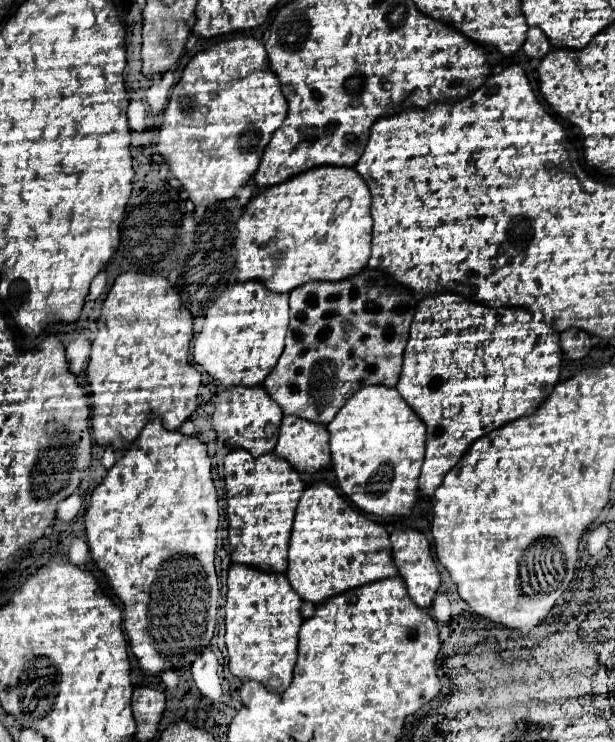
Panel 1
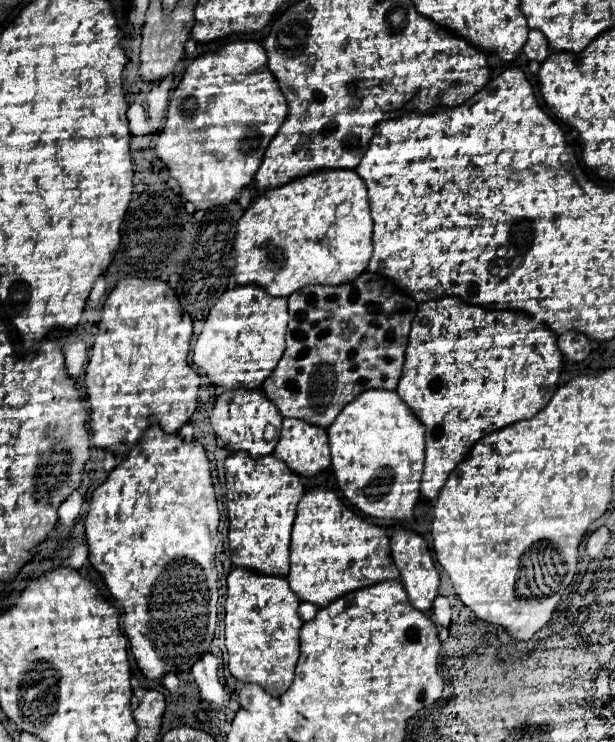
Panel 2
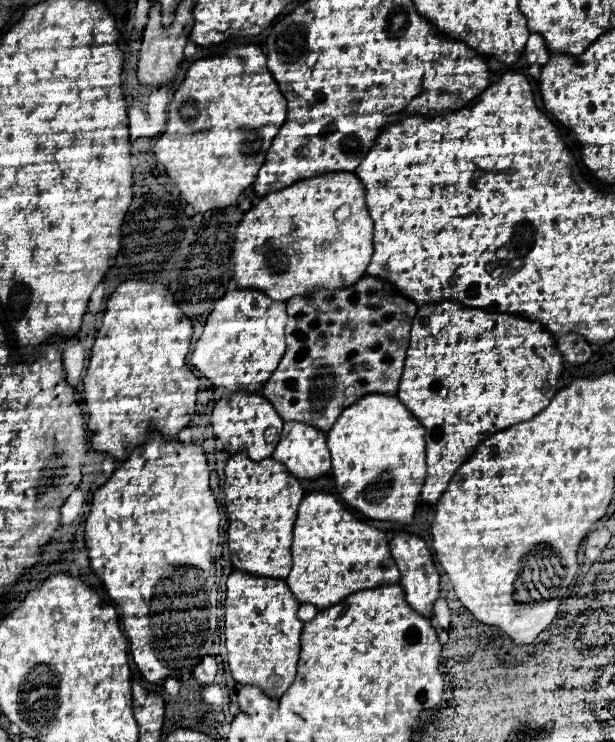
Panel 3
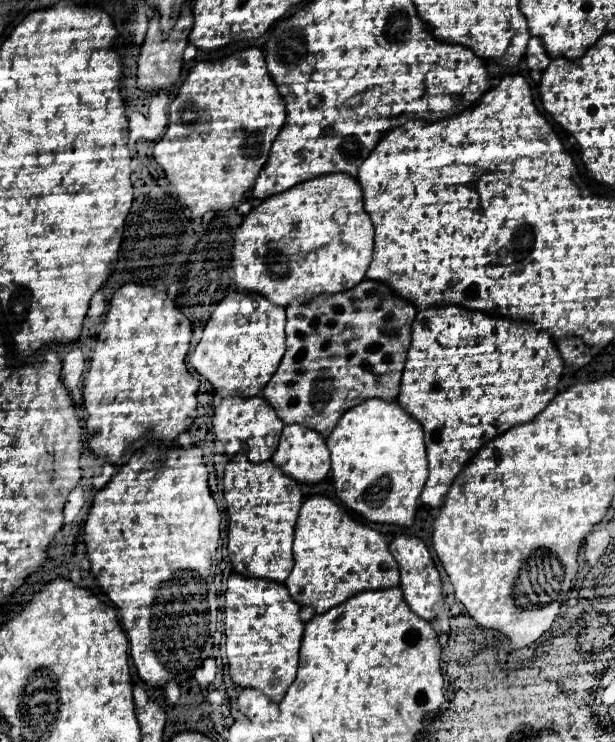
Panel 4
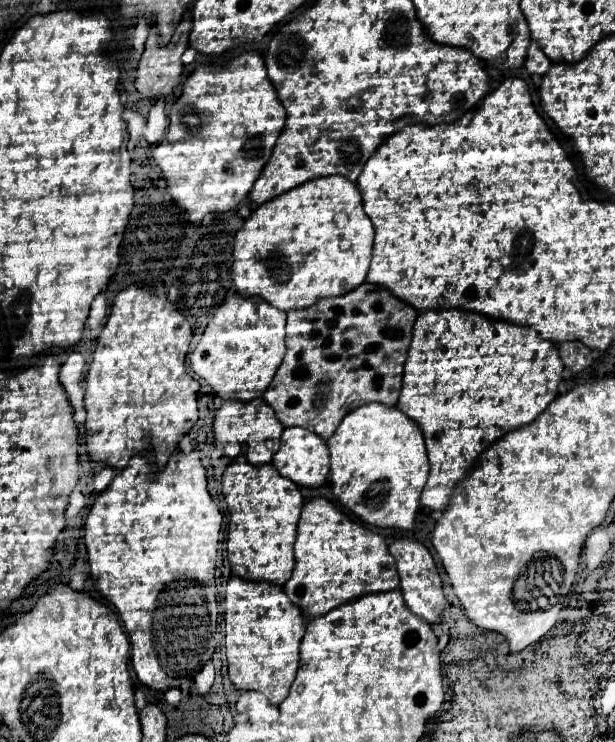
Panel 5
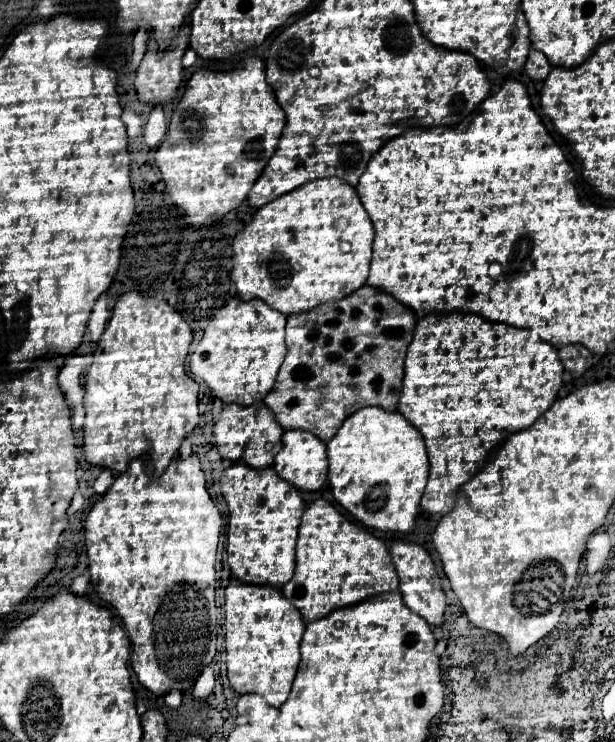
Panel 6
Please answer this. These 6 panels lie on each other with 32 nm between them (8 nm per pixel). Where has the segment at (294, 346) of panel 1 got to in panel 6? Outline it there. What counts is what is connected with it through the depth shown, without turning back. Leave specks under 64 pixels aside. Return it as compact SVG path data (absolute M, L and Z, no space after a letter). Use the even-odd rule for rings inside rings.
M368 284L342 300L324 302L308 312L290 314L286 324L288 352L278 370L274 388L264 398L264 404L268 404L284 430L308 430L314 432L314 436L318 436L322 442L328 442L336 434L336 428L344 422L344 416L350 416L356 412L356 408L380 404L382 408L396 410L402 390L406 350L412 342L414 326L416 312L412 312L412 308L398 302L392 294Z

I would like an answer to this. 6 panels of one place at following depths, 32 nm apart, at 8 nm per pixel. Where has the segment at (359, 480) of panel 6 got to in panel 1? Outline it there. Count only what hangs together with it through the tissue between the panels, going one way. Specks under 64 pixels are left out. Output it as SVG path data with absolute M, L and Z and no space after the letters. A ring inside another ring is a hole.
M372 384L356 390L344 406L338 410L334 420L326 426L330 432L330 452L334 462L334 472L342 492L364 512L378 516L408 516L418 490L420 466L426 452L426 426L416 416L416 412L402 400L396 388L384 384Z

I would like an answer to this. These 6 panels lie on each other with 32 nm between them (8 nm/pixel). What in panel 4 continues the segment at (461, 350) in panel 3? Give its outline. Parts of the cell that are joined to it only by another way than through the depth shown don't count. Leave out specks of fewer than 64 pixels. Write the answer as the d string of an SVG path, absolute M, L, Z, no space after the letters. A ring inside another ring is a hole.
M430 306L418 310L412 324L412 344L408 350L398 402L426 430L428 480L422 490L422 502L436 508L442 504L452 480L460 468L484 446L486 440L510 430L516 424L530 422L540 414L558 392L558 380L564 360L552 338L542 336L536 324L494 316L462 306Z

